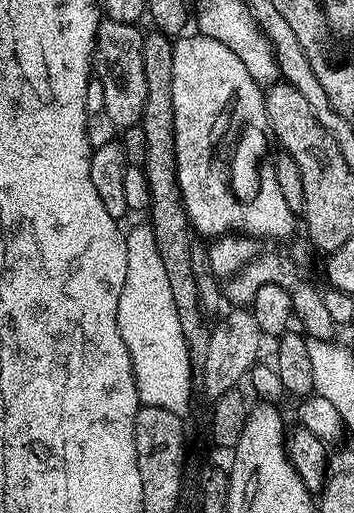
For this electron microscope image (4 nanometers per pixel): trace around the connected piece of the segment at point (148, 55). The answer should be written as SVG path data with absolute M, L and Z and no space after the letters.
M156 30L150 31L150 36L146 35L141 41L141 54L143 60L143 74L147 80L147 98L143 102L143 112L139 121L141 130L143 132L143 146L145 147L145 153L143 154L143 162L140 167L145 169L145 177L147 178L147 186L149 187L149 207L147 209L147 220L151 225L153 233L155 234L155 242L157 243L157 249L159 254L163 258L163 266L167 270L169 275L169 281L171 282L171 298L175 298L175 315L179 317L179 330L183 330L183 342L187 342L187 350L189 351L189 366L193 371L194 377L200 378L203 374L204 362L206 361L208 345L210 345L209 331L210 325L205 324L206 315L203 313L200 306L200 300L197 297L195 275L192 273L192 264L190 258L191 244L189 244L189 236L191 237L191 226L187 221L185 215L185 207L181 202L181 191L177 186L177 163L175 162L175 140L173 138L173 107L171 106L171 58L173 57L173 40L170 37L165 36L163 33Z

